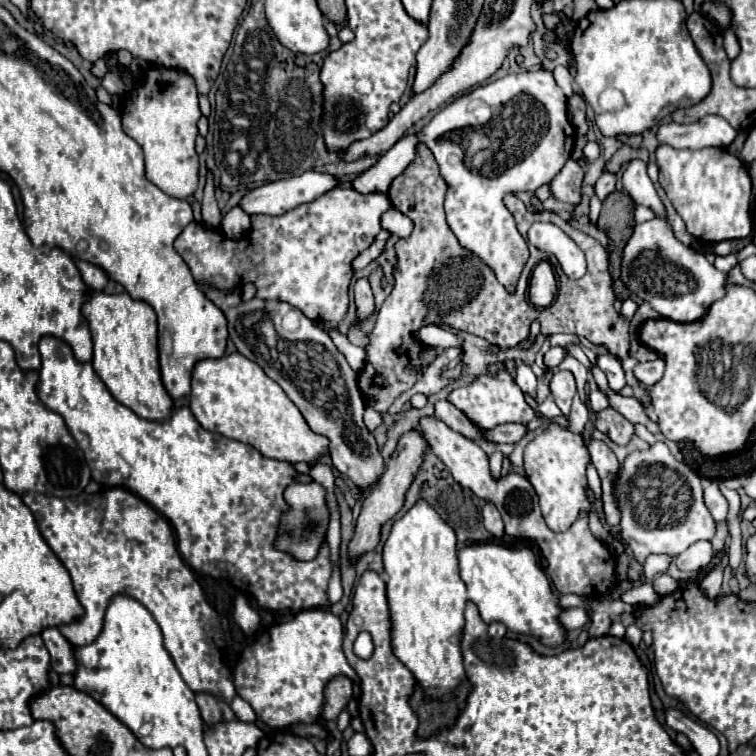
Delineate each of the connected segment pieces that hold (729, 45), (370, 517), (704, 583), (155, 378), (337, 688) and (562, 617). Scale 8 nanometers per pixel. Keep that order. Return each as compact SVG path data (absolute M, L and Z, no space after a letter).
M729 28L727 32L725 32L725 42L723 42L723 46L725 46L725 52L727 52L727 56L731 58L731 60L735 60L737 56L739 56L739 40L737 40L737 36L735 36L735 32Z
M409 430L405 432L399 442L397 442L397 448L395 452L391 454L389 462L387 462L387 468L383 472L383 476L379 478L379 482L373 486L371 494L363 500L363 508L361 508L361 514L357 518L357 524L355 524L355 534L353 534L353 540L349 544L349 554L351 556L361 556L369 550L373 550L377 544L379 544L379 536L381 536L381 526L391 520L401 508L403 508L403 500L405 500L405 492L409 490L411 482L415 480L421 464L423 464L423 456L427 452L427 440L423 440L423 434L419 430Z
M711 570L701 582L701 590L707 594L707 598L713 600L713 596L719 594L719 588L721 588L721 578L723 578L723 572L721 570Z
M93 292L91 298L83 304L83 314L89 320L89 330L93 336L93 360L91 360L93 370L105 382L115 400L119 400L123 406L131 408L137 416L143 416L145 420L167 420L167 416L171 416L173 412L173 398L169 396L169 392L161 382L155 310L147 302L133 300L127 292L113 296L103 292Z
M335 676L327 684L325 706L323 706L325 720L337 720L341 710L347 708L347 702L351 700L351 688L353 688L353 682L347 676Z
M565 608L559 614L559 624L563 624L565 628L583 628L589 624L589 616L583 608Z

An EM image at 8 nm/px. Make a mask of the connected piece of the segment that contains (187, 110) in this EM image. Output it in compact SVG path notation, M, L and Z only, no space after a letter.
M149 66L143 72L143 82L123 106L123 132L131 136L145 152L145 174L165 194L173 198L189 198L199 184L199 158L195 152L197 122L201 118L197 88L189 74Z

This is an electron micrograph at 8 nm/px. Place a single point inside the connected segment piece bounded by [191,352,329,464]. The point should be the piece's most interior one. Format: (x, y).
(232, 395)

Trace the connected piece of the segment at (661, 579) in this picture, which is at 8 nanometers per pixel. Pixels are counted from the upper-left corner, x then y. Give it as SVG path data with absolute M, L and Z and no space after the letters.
M665 572L665 574L659 574L659 576L653 580L653 588L655 588L657 594L667 596L667 594L675 592L675 590L679 588L679 584L677 584L677 580L673 580L673 578Z

